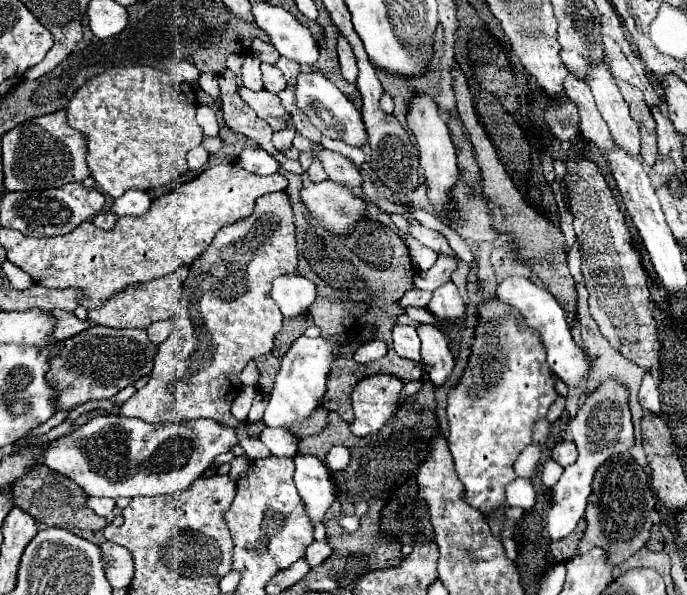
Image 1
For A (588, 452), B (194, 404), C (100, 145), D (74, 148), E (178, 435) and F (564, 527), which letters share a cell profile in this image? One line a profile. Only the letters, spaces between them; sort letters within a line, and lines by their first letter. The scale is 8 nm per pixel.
A F
B
C
D
E

